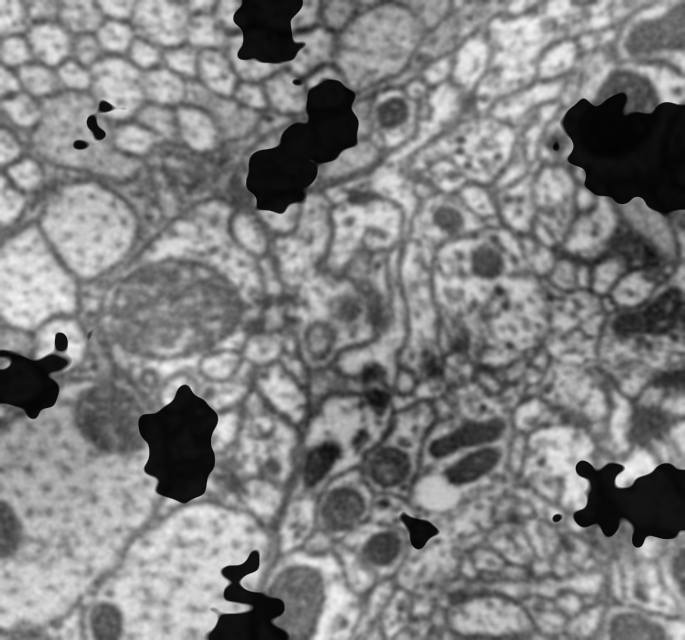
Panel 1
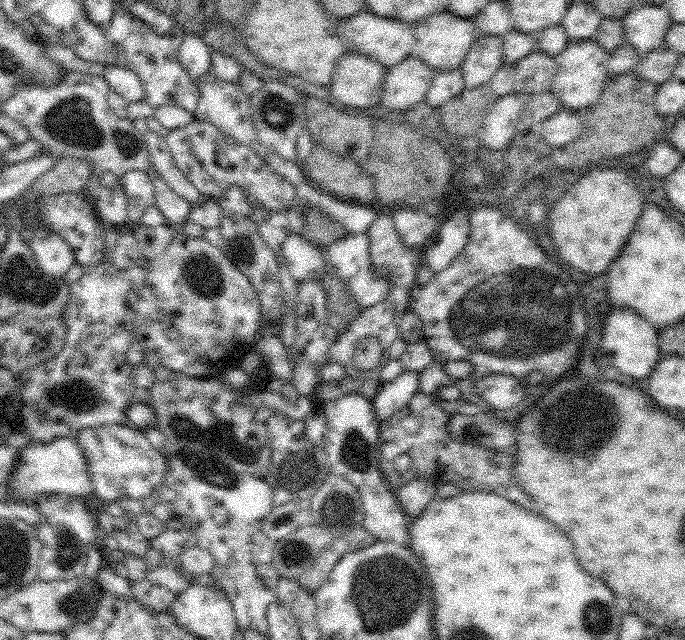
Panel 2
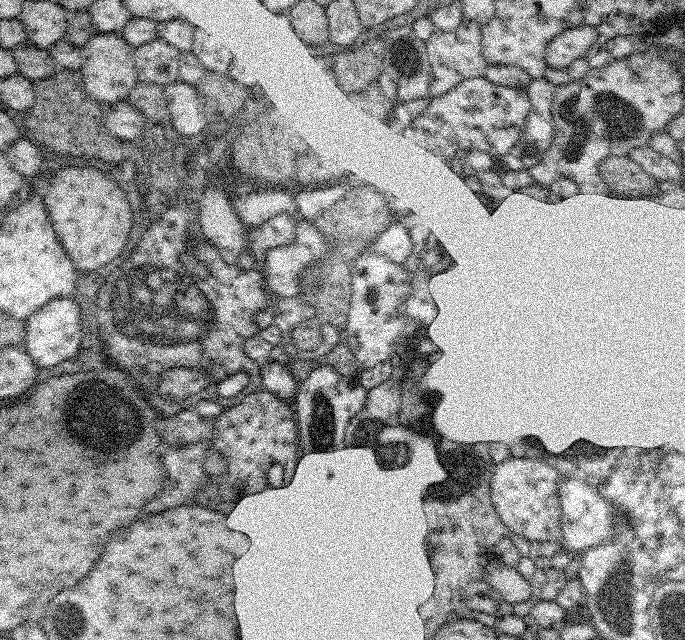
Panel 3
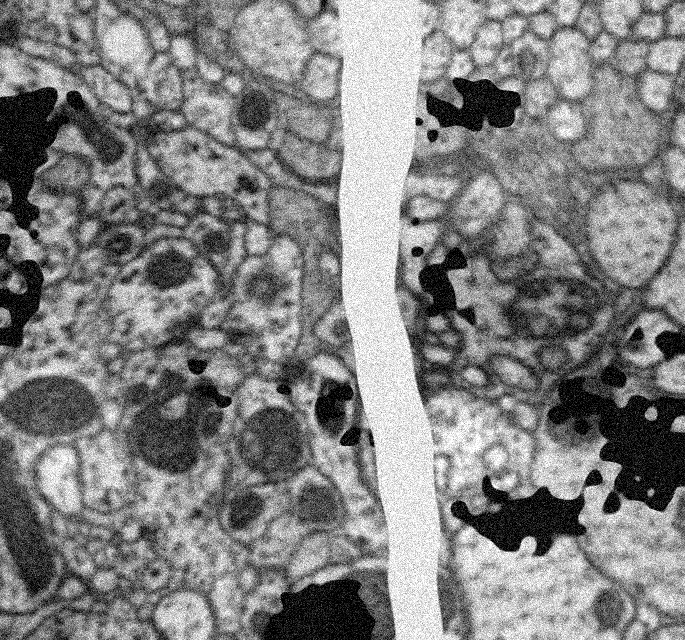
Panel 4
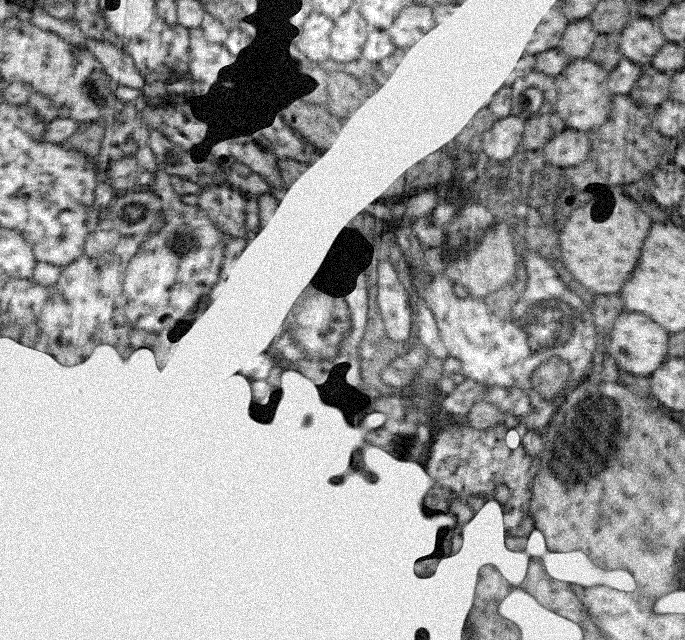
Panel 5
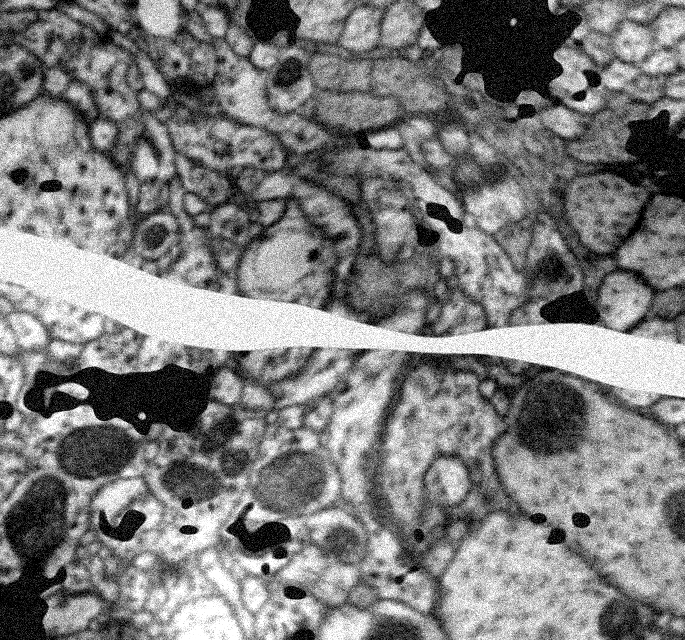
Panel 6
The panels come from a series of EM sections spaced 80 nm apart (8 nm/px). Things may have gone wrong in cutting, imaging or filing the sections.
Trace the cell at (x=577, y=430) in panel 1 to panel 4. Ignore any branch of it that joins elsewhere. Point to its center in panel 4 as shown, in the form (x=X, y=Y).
(x=109, y=480)

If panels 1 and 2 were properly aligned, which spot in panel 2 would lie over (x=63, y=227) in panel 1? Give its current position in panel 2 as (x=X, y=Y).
(x=622, y=213)

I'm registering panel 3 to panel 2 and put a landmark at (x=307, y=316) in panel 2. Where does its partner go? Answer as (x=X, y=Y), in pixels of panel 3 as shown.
(x=377, y=293)

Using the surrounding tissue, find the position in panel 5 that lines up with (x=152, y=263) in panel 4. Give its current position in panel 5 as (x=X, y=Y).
(x=167, y=232)

